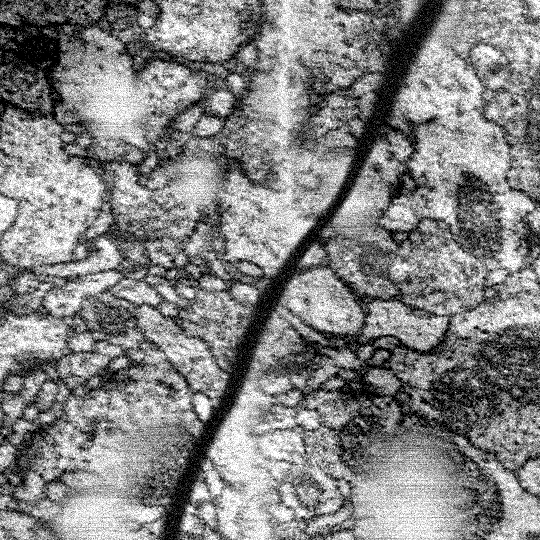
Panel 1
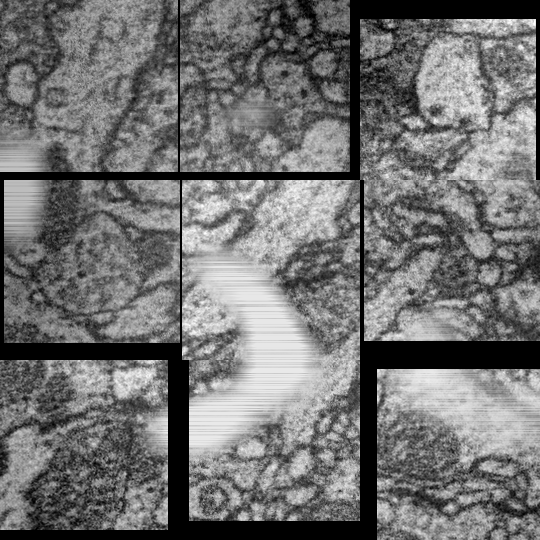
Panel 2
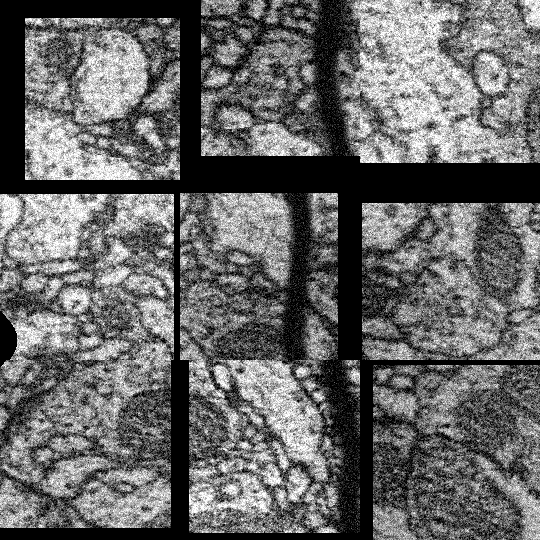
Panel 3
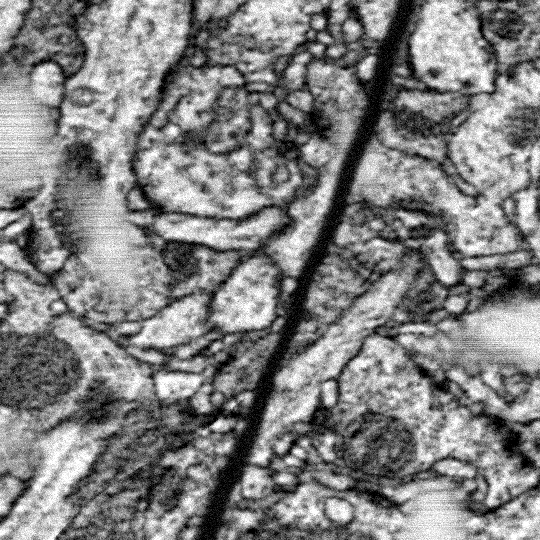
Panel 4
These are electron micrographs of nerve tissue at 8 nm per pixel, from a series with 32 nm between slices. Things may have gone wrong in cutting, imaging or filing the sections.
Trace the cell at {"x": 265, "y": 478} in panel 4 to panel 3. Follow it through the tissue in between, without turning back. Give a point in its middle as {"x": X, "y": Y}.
{"x": 298, "y": 482}

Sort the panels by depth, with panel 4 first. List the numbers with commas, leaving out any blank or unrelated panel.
4, 2, 3, 1

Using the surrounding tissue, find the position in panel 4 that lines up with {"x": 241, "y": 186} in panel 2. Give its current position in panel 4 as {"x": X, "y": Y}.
{"x": 276, "y": 183}

